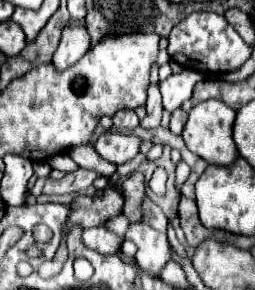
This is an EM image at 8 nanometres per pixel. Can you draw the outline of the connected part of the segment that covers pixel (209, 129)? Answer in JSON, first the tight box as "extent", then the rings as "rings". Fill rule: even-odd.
{"extent":[182,99,238,165],"rings":[[[210,99],[210,103],[200,103],[188,113],[188,119],[182,131],[183,140],[192,153],[202,157],[206,163],[214,165],[232,165],[238,159],[236,145],[232,141],[232,123],[236,111],[224,105],[224,101]]]}

